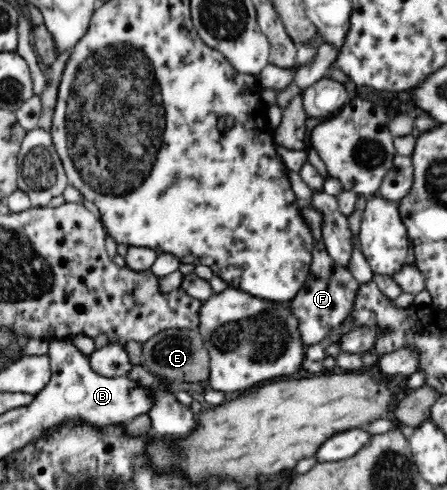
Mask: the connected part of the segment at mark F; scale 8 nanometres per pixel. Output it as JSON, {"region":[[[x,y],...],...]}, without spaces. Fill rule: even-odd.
{"region":[[[302,207],[301,215],[306,224],[311,228],[315,247],[313,250],[310,273],[306,278],[303,288],[291,301],[291,309],[300,321],[300,335],[306,348],[318,344],[326,338],[332,327],[342,323],[352,312],[360,284],[343,265],[336,264],[330,257],[322,238],[322,215],[313,207]]]}

